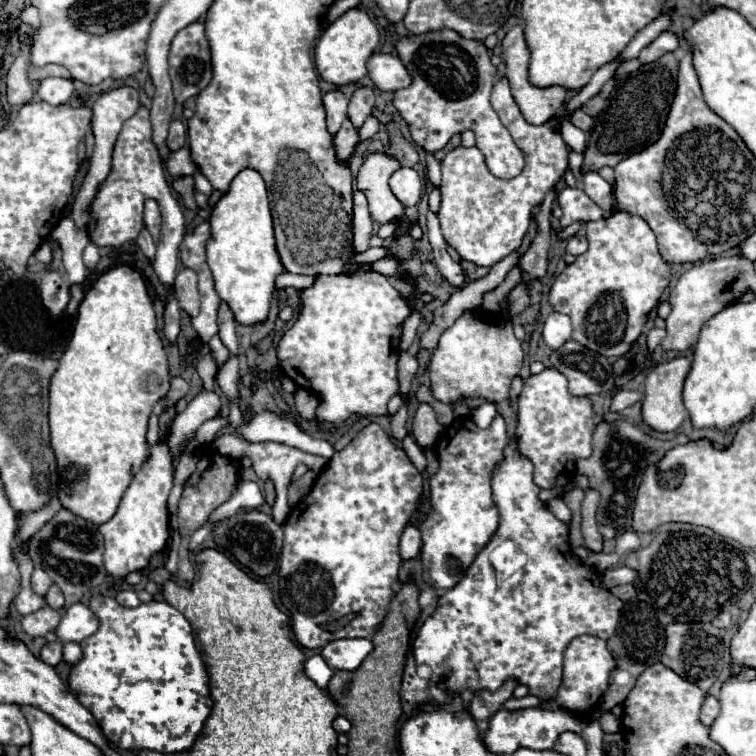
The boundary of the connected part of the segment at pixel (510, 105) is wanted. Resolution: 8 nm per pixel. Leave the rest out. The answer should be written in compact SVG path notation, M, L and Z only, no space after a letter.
M500 78L494 84L490 104L516 140L516 146L522 150L526 166L516 178L502 180L492 176L484 156L476 146L456 146L440 162L442 204L438 210L442 234L448 246L452 246L462 260L486 268L492 268L510 252L520 248L528 232L532 212L542 204L546 192L558 184L558 180L564 176L564 170L568 168L568 150L564 140L558 132L552 132L554 118L542 126L528 124L510 94L506 78Z

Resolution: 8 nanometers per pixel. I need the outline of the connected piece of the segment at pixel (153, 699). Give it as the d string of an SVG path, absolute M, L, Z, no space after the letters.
M92 596L88 608L98 616L98 632L80 642L84 658L68 676L68 686L78 702L92 712L104 736L120 750L154 750L164 754L188 750L202 730L210 708L210 686L206 666L194 642L190 622L166 602L148 602L126 608L114 596Z

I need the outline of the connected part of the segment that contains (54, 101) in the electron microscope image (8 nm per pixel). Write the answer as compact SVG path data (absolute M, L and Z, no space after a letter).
M46 78L38 84L36 90L38 90L38 94L44 94L44 102L48 102L52 106L70 104L70 100L74 98L72 84L64 82L62 78Z

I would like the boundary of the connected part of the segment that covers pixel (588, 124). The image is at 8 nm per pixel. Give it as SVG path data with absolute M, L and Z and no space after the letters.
M581 109L576 110L576 112L572 114L571 121L584 132L590 132L594 126L593 118Z

